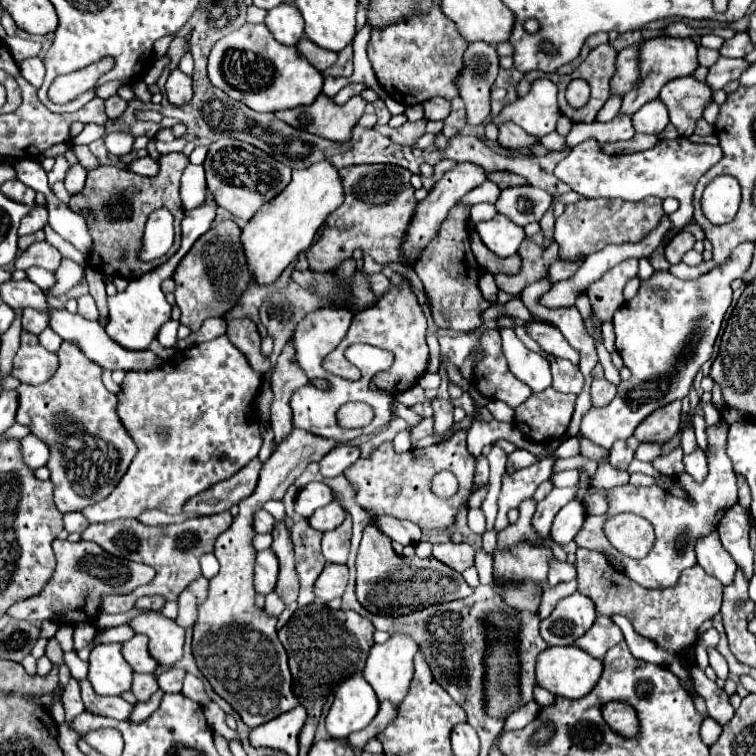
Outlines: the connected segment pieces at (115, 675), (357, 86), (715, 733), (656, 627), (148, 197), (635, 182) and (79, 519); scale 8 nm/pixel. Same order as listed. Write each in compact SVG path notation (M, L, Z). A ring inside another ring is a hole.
M101 643L91 649L89 681L97 695L121 695L131 689L133 669L123 659L121 643Z
M349 83L349 85L345 85L345 87L335 95L335 103L341 105L341 103L345 103L349 97L353 97L353 95L357 95L357 93L365 91L365 89L367 89L367 85L363 85L363 83Z
M709 717L709 719L705 719L705 721L703 721L703 725L701 725L701 739L711 747L711 745L719 739L719 735L721 735L719 725L715 725L715 723L711 721L711 717Z
M577 549L575 565L577 565L579 593L595 601L599 615L611 615L611 613L625 615L633 623L639 635L651 639L657 647L677 655L695 645L697 627L703 621L713 619L721 609L723 585L715 577L705 573L701 565L685 569L679 583L669 589L645 589L637 585L627 575L611 567L605 561L605 555L599 551Z
M165 153L159 157L159 173L155 177L139 177L127 169L115 167L115 165L101 165L95 167L93 171L87 173L87 183L83 187L83 193L71 197L69 207L71 211L79 211L81 207L93 209L93 217L87 219L87 225L93 235L93 253L91 253L91 265L107 275L129 275L129 279L135 279L143 273L153 271L159 267L165 259L169 259L177 247L179 247L179 223L183 219L183 205L179 197L179 179L189 163L189 157L183 153ZM155 209L169 209L175 217L175 227L177 227L177 237L175 245L167 255L161 259L155 259L151 263L141 265L135 261L135 253L139 251L139 241L145 229L145 221Z
M687 137L659 141L655 147L631 155L605 155L599 151L596 142L590 138L573 147L571 153L557 165L559 179L587 199L619 197L623 201L639 201L645 195L675 197L680 205L676 212L669 215L673 224L671 232L675 235L693 217L693 191L699 177L723 159L723 149L719 145L697 145Z
M69 513L69 515L65 515L65 529L67 529L69 533L73 533L73 531L81 533L87 525L89 525L89 523L87 523L87 519L85 519L81 513Z

